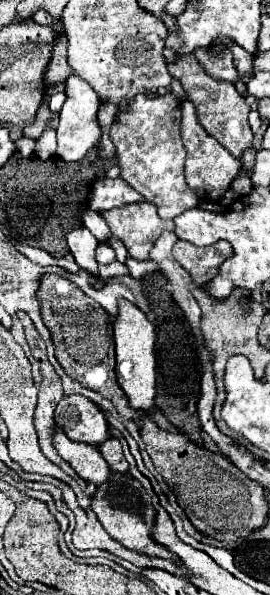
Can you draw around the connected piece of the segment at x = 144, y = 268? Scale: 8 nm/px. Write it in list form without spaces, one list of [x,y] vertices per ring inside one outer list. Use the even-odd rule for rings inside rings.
[[[127,255],[125,265],[127,265],[129,273],[131,273],[135,279],[141,279],[141,277],[147,277],[147,275],[151,275],[151,273],[160,272],[157,264],[153,263],[153,261],[138,261],[137,259],[131,257],[131,255]]]

